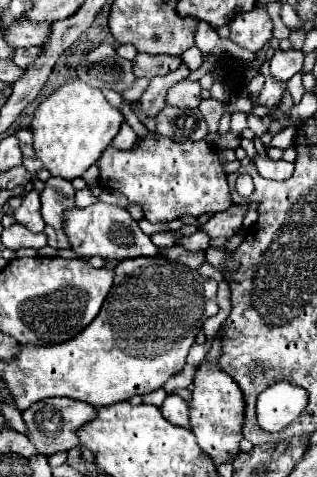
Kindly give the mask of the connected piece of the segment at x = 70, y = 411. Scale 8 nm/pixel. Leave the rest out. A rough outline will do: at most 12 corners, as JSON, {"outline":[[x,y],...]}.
{"outline":[[52,397],[22,411],[28,439],[50,457],[80,443],[96,409]]}

